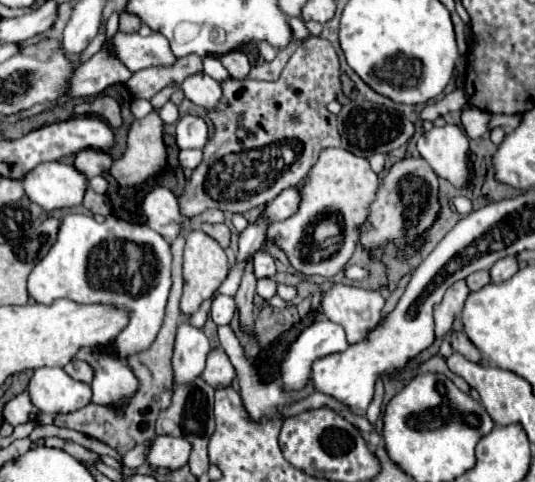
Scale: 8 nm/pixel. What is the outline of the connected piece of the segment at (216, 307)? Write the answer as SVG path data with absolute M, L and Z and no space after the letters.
M215 295L213 297L213 303L211 303L211 319L215 321L215 325L227 325L233 315L237 311L237 305L233 301L233 297L227 297L227 295Z

